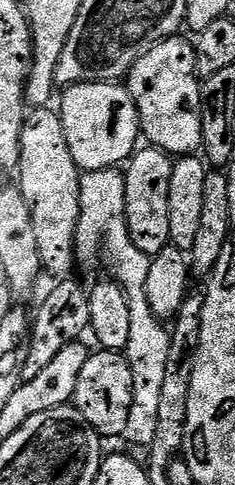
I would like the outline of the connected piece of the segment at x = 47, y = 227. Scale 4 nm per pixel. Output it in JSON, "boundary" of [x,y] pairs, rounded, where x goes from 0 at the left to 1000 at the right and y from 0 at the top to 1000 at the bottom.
{"boundary":[[[230,221],[132,223],[111,233],[81,295],[81,342],[72,348],[72,386],[123,423],[123,443],[140,447],[140,476],[157,491],[157,518],[174,522],[183,561],[230,573],[285,573],[328,553],[319,532],[319,485],[328,482],[328,449],[345,396],[336,392],[340,351],[311,334],[311,318],[294,318],[294,293],[277,293],[277,260],[260,260],[260,243]]]}

